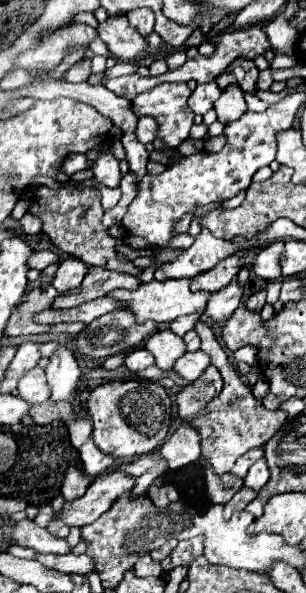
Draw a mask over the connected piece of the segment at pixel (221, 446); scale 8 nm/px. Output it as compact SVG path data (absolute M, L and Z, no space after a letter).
M196 322L194 330L198 332L202 346L200 350L206 352L212 358L212 364L220 370L222 378L224 378L224 388L222 392L212 398L212 402L208 404L208 408L204 408L196 420L192 420L192 428L198 432L200 436L200 444L202 444L202 460L206 464L212 466L214 474L226 474L232 470L236 458L240 458L242 454L246 454L252 448L264 446L286 422L286 412L284 410L266 410L262 406L262 400L254 398L252 388L246 386L240 380L240 374L234 370L234 366L230 364L226 352L222 350L222 346L218 344L212 328L206 322Z

